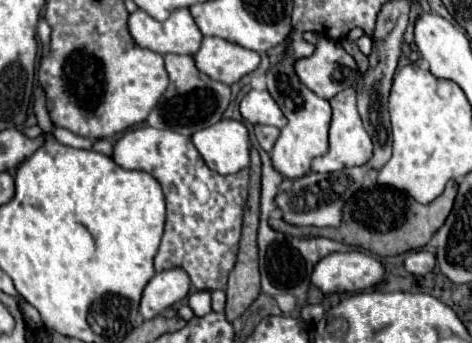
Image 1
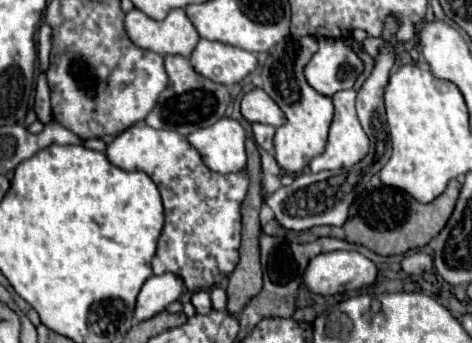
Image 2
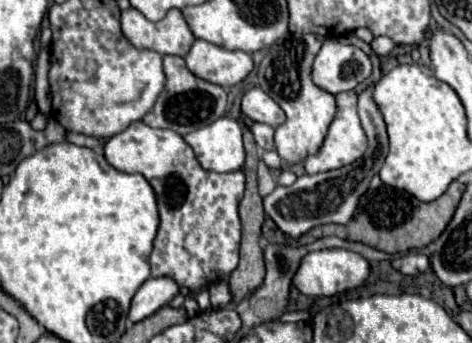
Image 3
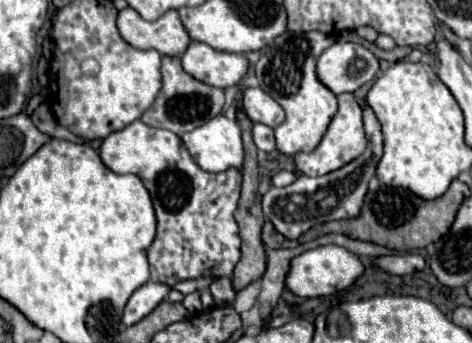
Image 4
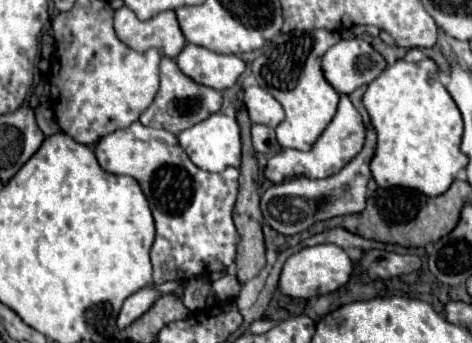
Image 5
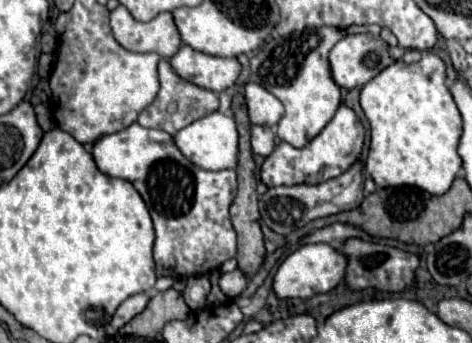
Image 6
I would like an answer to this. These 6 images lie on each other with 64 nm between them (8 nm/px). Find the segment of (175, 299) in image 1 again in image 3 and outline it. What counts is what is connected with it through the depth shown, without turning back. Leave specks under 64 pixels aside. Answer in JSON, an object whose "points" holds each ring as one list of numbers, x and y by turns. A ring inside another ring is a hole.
{"points":[[168,276,148,278,140,286,136,296,132,298,128,320,140,322,140,320,152,316,156,310,166,306,178,294,178,290,180,290,180,286,174,280,168,280]]}

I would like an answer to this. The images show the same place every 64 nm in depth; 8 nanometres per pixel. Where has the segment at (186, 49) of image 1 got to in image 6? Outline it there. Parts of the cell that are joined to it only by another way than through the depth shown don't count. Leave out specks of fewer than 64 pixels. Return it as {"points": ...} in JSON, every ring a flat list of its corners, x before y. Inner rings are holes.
{"points":[[118,6,110,14,110,26,114,38,132,52,156,52,162,58,170,58,182,46,170,12,162,12,148,22,138,22,124,6]]}

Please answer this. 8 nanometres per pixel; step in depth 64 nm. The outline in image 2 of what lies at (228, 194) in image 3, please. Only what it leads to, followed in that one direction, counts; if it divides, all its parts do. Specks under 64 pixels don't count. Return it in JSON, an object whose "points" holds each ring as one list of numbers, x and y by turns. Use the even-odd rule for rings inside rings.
{"points":[[138,122,118,134,106,150,108,160,122,168,122,170,140,170,146,172,156,186,160,188,162,200,164,200,164,214,166,214,166,224,158,240,158,250,152,258,152,270,154,274,164,274,164,272,174,272,184,278,184,284,188,292,198,292,198,290,208,290,216,286,224,286,228,274,236,268,238,264,238,248,240,248,240,204,246,198,248,190,248,176,246,172,238,174,216,174,210,172,208,178,208,168,204,166,200,154,196,148,186,140,186,136,174,132,174,130,156,130,150,128,144,122]]}

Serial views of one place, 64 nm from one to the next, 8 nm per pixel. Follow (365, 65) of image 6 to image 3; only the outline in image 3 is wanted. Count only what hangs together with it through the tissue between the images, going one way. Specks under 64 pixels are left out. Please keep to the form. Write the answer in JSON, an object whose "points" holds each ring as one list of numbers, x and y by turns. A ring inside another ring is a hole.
{"points":[[334,38,324,40,312,64,314,84,330,94,354,90,356,84,370,76,370,72,372,72,370,58,360,48,340,44]]}

